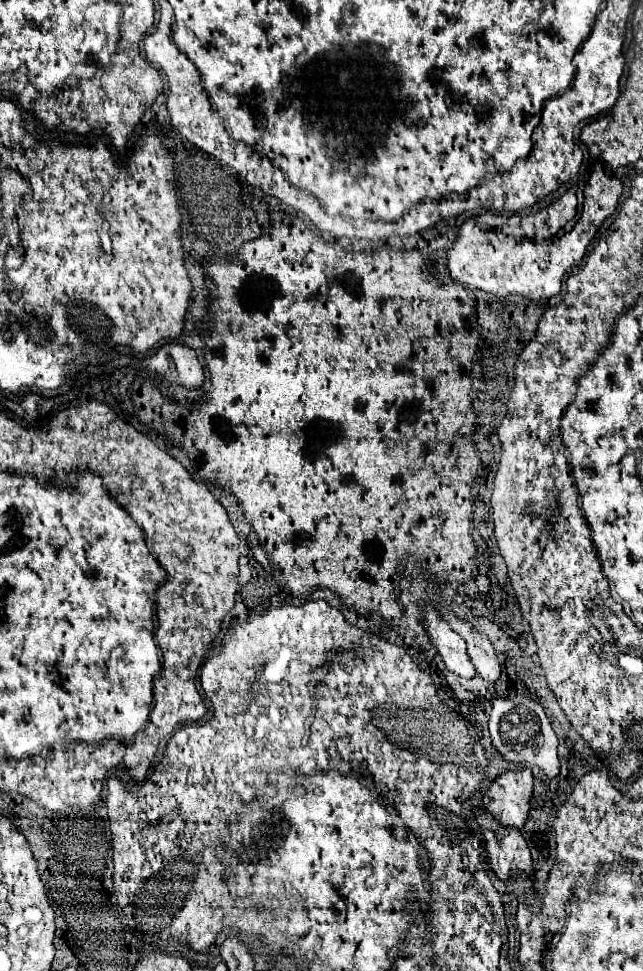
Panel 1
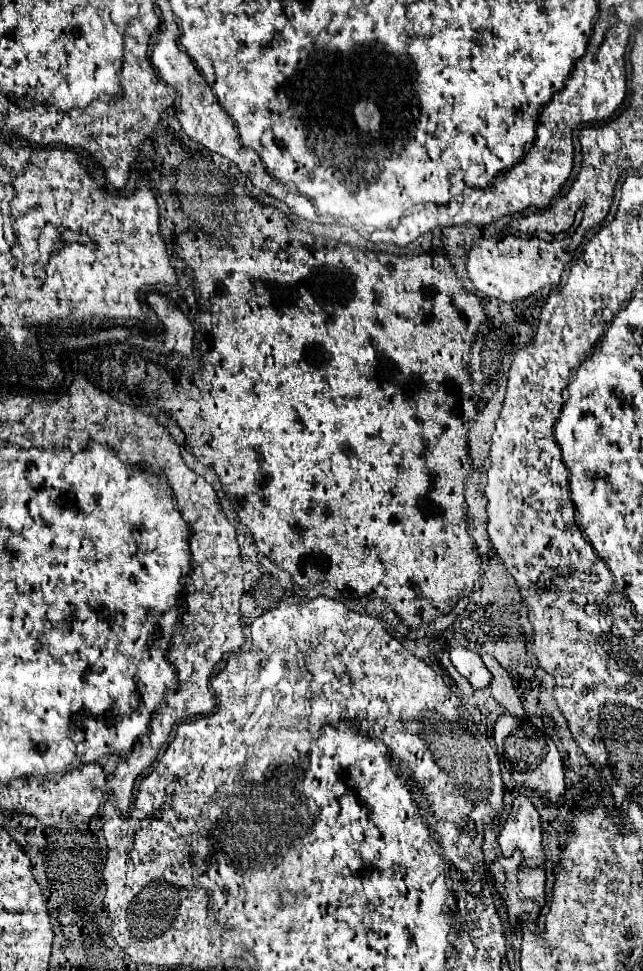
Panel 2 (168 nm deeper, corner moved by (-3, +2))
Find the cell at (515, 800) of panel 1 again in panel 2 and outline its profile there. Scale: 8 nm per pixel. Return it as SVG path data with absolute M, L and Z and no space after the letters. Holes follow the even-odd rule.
M518 794L512 802L512 810L498 834L498 844L504 856L510 856L514 848L520 848L524 854L524 866L542 866L542 834L540 834L540 816L528 796Z

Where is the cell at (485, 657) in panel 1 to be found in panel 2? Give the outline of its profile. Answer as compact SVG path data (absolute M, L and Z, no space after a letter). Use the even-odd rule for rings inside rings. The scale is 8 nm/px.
M482 654L482 660L486 664L486 668L490 670L492 674L492 684L490 684L490 690L492 690L492 696L498 700L498 704L502 704L508 712L524 718L526 712L522 708L522 702L516 694L516 688L512 684L512 678L508 676L508 672L496 662L496 658L492 658L490 654Z

